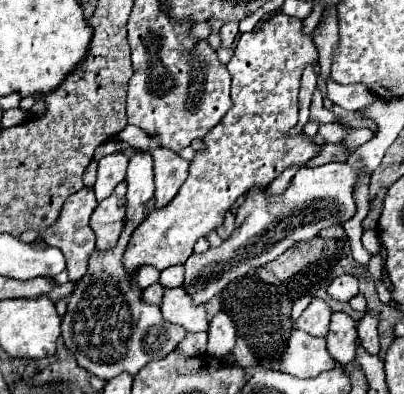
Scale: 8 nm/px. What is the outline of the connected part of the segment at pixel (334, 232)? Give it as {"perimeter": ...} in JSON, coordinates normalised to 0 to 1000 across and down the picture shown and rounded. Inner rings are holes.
{"perimeter":[[[824,571],[797,584],[790,594],[800,607],[834,604],[849,614],[861,614],[854,584],[844,571]]]}

